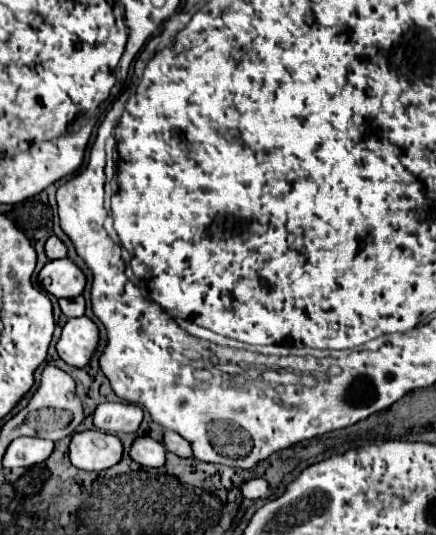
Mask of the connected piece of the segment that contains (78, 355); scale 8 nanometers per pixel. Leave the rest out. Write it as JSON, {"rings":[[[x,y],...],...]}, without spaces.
{"rings":[[[87,317],[69,319],[57,341],[57,353],[67,365],[83,367],[95,353],[97,341],[99,341],[99,331],[91,319]]]}

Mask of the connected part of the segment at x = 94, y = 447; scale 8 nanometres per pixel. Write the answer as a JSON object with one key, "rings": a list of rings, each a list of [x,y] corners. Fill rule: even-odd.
{"rings":[[[83,431],[71,437],[71,463],[85,471],[103,471],[121,459],[123,447],[115,435],[103,431]]]}

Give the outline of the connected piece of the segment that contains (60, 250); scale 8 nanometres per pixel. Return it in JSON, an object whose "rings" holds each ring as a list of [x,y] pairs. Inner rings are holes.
{"rings":[[[51,235],[45,243],[45,253],[49,259],[63,259],[67,255],[67,247],[55,235]]]}

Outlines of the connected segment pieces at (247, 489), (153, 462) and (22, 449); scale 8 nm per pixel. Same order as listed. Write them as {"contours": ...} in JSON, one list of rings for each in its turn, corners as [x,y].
{"contours":[[[[249,479],[245,483],[241,483],[241,493],[245,499],[259,499],[259,497],[265,497],[267,495],[267,481],[265,479]]],[[[137,437],[129,451],[131,459],[147,467],[161,467],[165,463],[165,447],[151,437]]],[[[19,437],[11,441],[9,449],[5,451],[3,467],[7,469],[31,467],[45,461],[51,451],[53,451],[53,441],[37,439],[37,437]]]]}

